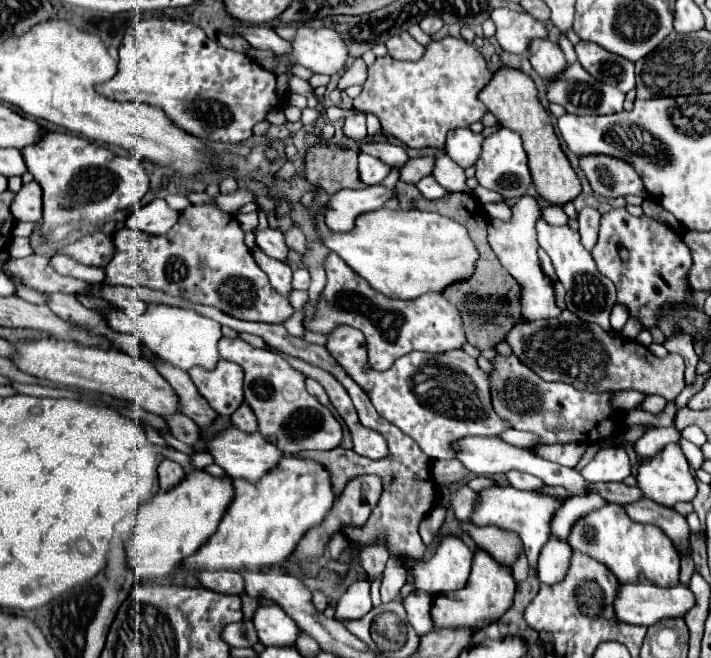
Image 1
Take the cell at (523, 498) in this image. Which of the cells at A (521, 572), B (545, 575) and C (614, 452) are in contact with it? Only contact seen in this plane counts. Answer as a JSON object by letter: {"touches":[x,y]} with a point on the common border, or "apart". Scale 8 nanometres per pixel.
{"A":{"touches":[527,559]},"B":{"touches":[539,553]},"C":"apart"}

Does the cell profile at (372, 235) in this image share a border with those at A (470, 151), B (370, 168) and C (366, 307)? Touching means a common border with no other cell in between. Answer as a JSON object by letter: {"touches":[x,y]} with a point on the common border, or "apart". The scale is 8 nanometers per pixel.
{"A":"apart","B":"apart","C":{"touches":[372,286]}}

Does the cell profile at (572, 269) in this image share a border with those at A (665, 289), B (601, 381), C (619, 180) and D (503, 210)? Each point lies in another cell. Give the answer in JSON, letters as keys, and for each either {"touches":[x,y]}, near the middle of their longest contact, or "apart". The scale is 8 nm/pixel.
{"A":{"touches":[605,275]},"B":{"touches":[587,320]},"C":"apart","D":"apart"}

